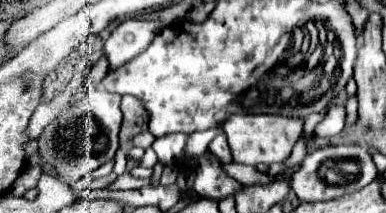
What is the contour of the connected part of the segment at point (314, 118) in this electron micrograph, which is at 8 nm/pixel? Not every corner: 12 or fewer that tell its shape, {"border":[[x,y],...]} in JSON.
{"border":[[329,108],[312,113],[303,121],[301,139],[313,133]]}

